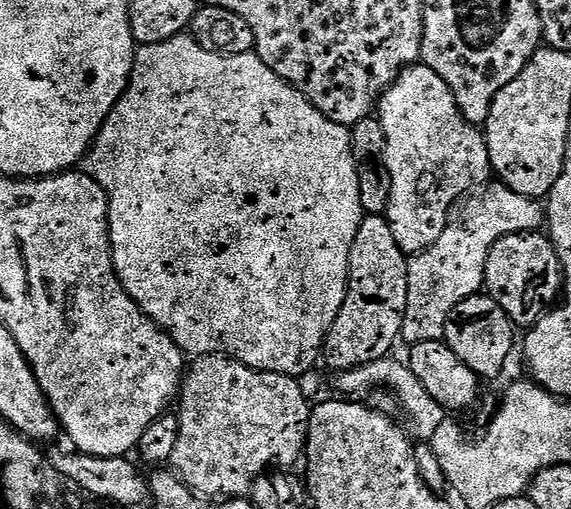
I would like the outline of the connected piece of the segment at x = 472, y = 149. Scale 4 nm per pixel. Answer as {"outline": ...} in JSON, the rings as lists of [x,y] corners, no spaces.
{"outline":[[[423,64],[407,66],[393,80],[391,88],[380,97],[378,117],[382,124],[382,132],[386,132],[384,159],[392,185],[386,215],[390,232],[394,232],[394,240],[398,240],[398,249],[405,256],[421,254],[423,250],[430,248],[430,244],[434,244],[434,240],[438,240],[438,236],[442,236],[458,203],[469,193],[467,190],[479,182],[489,181],[487,178],[490,178],[492,165],[488,159],[488,145],[481,127],[471,126],[462,116],[454,92],[450,92],[446,80],[442,80],[438,72]]]}

